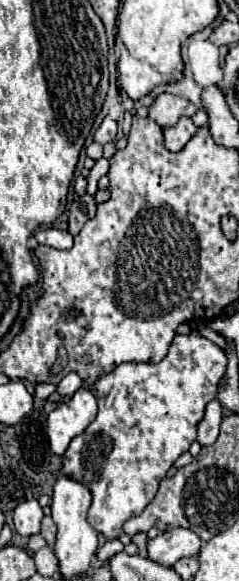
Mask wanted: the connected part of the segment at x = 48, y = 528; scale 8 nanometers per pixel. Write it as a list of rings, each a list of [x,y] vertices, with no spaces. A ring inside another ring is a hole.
[[[45,516],[43,522],[41,522],[41,536],[45,538],[47,544],[55,544],[55,540],[57,540],[55,534],[57,534],[57,530],[55,530],[55,524],[53,524],[51,516]]]

